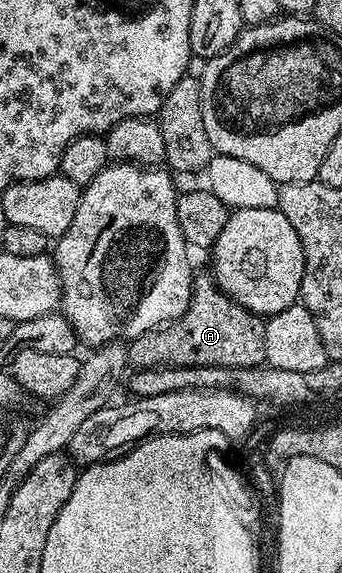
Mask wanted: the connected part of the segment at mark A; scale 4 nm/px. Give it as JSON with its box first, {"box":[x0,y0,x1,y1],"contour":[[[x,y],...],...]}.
{"box":[128,274,267,367],"contour":[[[198,274],[193,281],[189,308],[178,319],[145,331],[128,344],[128,366],[147,367],[259,367],[265,363],[267,333],[265,319],[243,309],[230,295],[224,295],[212,274]]]}

